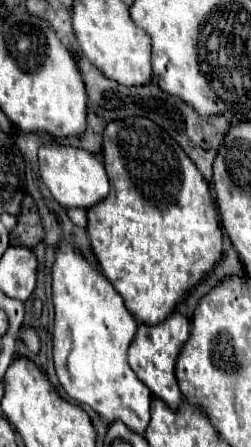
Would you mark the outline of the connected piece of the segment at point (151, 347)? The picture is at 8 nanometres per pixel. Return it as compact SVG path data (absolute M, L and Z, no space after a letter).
M173 310L171 316L167 316L163 322L155 326L139 324L135 340L129 346L129 364L133 372L149 386L153 396L161 398L163 402L167 402L167 406L175 406L175 408L181 404L183 398L175 382L175 358L181 346L187 342L187 338L189 338L189 320L179 310Z

